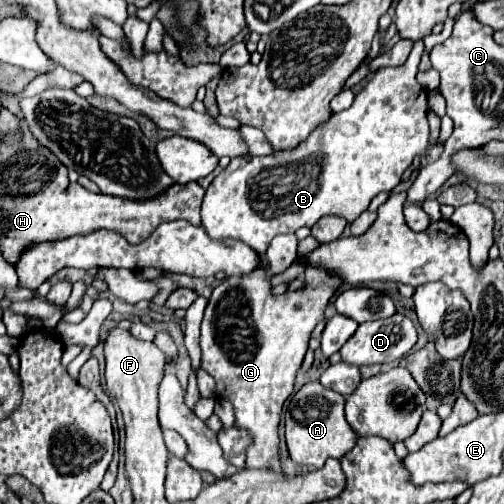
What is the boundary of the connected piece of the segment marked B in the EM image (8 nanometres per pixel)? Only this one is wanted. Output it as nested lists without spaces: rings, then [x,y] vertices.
[[[416,41],[402,67],[380,67],[368,81],[368,85],[356,95],[352,107],[334,113],[330,121],[316,127],[308,141],[300,143],[296,149],[278,151],[268,157],[232,159],[230,165],[218,177],[214,177],[214,181],[206,189],[202,217],[208,235],[212,239],[240,239],[256,249],[256,253],[266,253],[270,241],[276,235],[294,233],[300,227],[312,227],[324,215],[340,215],[348,223],[352,223],[362,211],[368,209],[370,201],[378,193],[392,191],[400,183],[402,173],[412,165],[416,155],[420,155],[422,165],[428,165],[430,161],[440,157],[444,147],[438,141],[430,149],[430,157],[426,157],[430,137],[426,119],[428,97],[426,89],[416,81],[422,51],[424,43]]]

